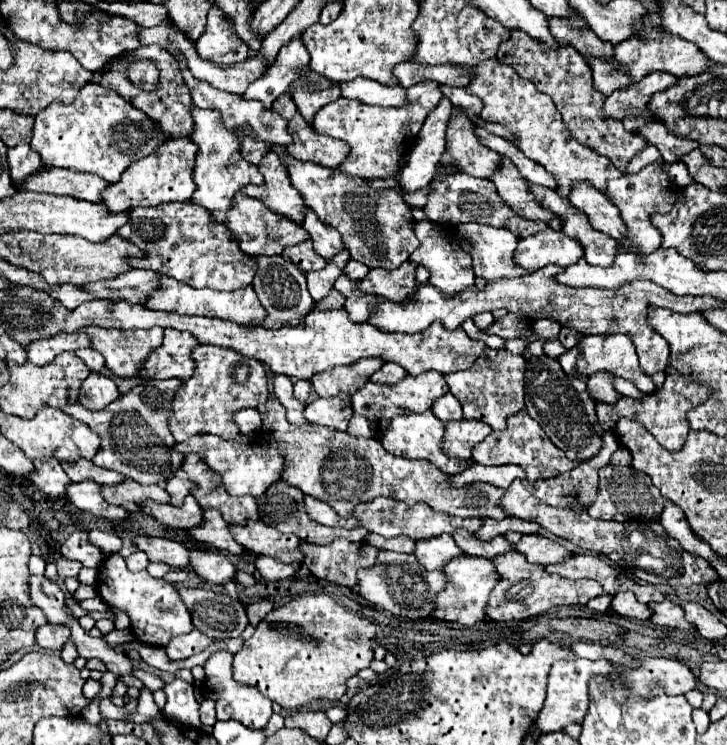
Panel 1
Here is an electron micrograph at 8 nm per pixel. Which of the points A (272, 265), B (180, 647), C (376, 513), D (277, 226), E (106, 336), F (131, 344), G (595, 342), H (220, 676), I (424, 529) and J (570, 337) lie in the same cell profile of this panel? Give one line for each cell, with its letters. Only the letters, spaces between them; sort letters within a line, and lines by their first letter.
A
B
C I
D
E F
G
H
J

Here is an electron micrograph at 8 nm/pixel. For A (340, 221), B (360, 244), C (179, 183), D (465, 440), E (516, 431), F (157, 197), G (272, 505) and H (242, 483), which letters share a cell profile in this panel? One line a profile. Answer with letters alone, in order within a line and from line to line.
A B
C F
D
E
G
H

